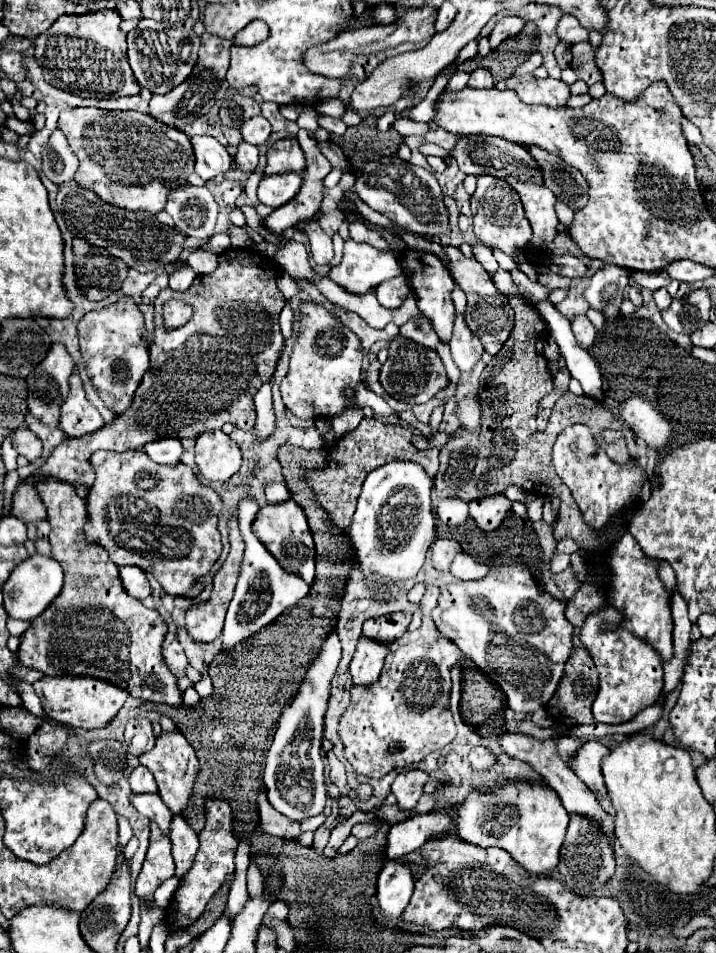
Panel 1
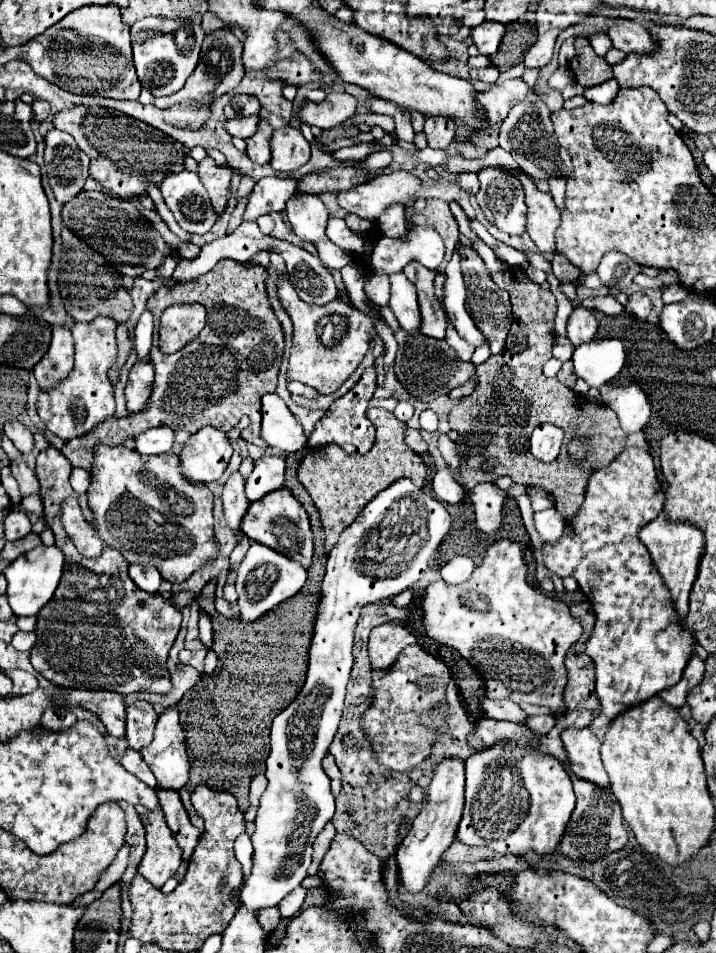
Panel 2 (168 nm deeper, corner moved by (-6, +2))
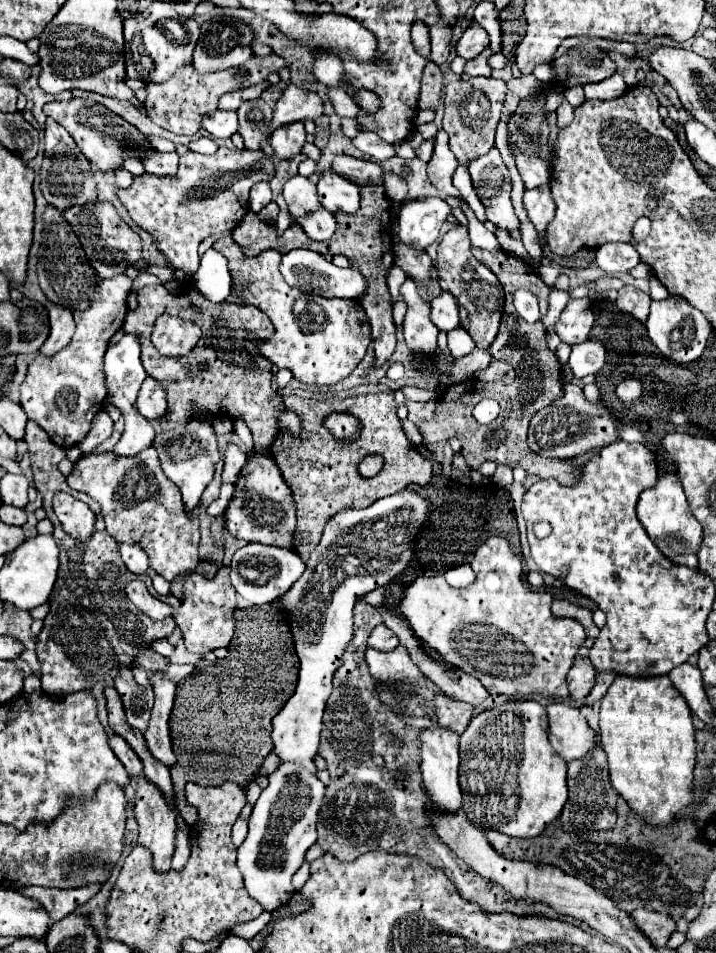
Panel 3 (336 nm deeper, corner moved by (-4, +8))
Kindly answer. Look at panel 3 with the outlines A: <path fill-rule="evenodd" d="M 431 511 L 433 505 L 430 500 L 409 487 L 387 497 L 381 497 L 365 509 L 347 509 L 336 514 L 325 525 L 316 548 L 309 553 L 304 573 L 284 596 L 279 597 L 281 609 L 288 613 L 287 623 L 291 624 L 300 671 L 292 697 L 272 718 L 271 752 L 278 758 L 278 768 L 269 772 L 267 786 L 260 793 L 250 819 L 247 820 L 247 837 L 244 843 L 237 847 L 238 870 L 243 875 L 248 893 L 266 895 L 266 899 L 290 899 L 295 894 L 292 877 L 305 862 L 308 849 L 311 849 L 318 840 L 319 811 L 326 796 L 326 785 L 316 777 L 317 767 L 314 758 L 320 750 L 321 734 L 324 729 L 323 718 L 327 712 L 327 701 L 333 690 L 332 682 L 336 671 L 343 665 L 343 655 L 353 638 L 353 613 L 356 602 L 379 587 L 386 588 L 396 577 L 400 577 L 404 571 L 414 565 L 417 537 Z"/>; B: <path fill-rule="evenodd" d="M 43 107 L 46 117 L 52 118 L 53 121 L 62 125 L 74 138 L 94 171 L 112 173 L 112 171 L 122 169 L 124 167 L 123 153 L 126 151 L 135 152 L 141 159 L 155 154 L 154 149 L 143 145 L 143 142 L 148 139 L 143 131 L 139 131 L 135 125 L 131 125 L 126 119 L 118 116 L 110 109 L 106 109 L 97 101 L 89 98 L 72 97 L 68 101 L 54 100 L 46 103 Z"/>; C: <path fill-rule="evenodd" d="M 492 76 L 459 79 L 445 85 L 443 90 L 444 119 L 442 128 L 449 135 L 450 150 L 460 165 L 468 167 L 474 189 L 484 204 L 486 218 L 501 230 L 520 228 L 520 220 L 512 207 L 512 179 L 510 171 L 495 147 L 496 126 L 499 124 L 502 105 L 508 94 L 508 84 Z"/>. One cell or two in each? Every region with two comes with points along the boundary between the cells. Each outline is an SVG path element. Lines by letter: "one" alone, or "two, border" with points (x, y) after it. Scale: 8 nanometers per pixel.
A: one
B: one
C: two, border (494, 147), (492, 146), (466, 165)

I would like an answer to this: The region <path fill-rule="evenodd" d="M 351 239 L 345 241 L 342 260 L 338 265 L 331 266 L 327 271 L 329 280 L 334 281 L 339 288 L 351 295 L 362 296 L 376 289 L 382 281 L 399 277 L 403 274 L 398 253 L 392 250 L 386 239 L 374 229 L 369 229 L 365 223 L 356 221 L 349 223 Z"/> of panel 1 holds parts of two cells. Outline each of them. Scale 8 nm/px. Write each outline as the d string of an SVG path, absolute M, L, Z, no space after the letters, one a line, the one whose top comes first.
M360 221L349 224L349 236L352 238L352 241L370 245L374 247L374 249L379 249L379 251L392 251L392 247L388 245L386 239L383 239L382 235L377 230L369 229L365 223Z
M351 238L344 243L342 260L338 265L329 268L327 277L351 295L366 295L368 292L375 290L382 281L403 274L398 255L393 250L391 252L379 251L379 249L374 249L370 245L354 242Z

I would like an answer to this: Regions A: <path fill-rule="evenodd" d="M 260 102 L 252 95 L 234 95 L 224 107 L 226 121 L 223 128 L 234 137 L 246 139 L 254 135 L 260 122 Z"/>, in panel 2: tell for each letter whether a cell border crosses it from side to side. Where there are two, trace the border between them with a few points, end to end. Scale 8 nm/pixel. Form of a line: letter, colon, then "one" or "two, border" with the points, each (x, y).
A: two, border (258, 115), (238, 116), (226, 120)

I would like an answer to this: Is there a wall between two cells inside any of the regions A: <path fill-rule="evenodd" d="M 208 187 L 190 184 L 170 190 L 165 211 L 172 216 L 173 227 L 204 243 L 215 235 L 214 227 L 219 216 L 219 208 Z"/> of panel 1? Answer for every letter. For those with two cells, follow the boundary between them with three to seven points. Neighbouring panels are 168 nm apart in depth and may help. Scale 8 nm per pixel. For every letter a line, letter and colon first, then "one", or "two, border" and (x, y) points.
A: one

